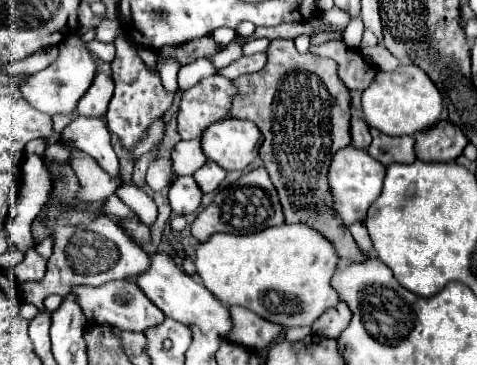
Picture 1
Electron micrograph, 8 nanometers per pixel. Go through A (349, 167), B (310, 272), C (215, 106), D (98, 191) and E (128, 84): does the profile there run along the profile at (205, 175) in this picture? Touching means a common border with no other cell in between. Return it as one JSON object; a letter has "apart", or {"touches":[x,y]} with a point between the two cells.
{"A":"apart","B":"apart","C":"apart","D":"apart","E":"apart"}

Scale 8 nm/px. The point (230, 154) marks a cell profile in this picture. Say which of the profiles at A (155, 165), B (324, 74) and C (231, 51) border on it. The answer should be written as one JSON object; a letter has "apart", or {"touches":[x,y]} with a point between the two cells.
{"A":"apart","B":{"touches":[255,125]},"C":"apart"}

